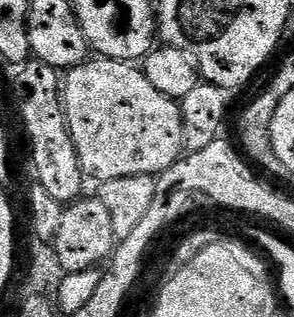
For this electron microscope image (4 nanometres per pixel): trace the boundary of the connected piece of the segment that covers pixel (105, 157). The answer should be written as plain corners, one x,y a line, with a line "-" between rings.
90,59
85,64
68,70
63,81
63,100
81,171
92,180
94,177
94,182
123,179
125,175
158,175
183,157
185,127
180,104
155,91
155,87
147,83
144,72
136,64

